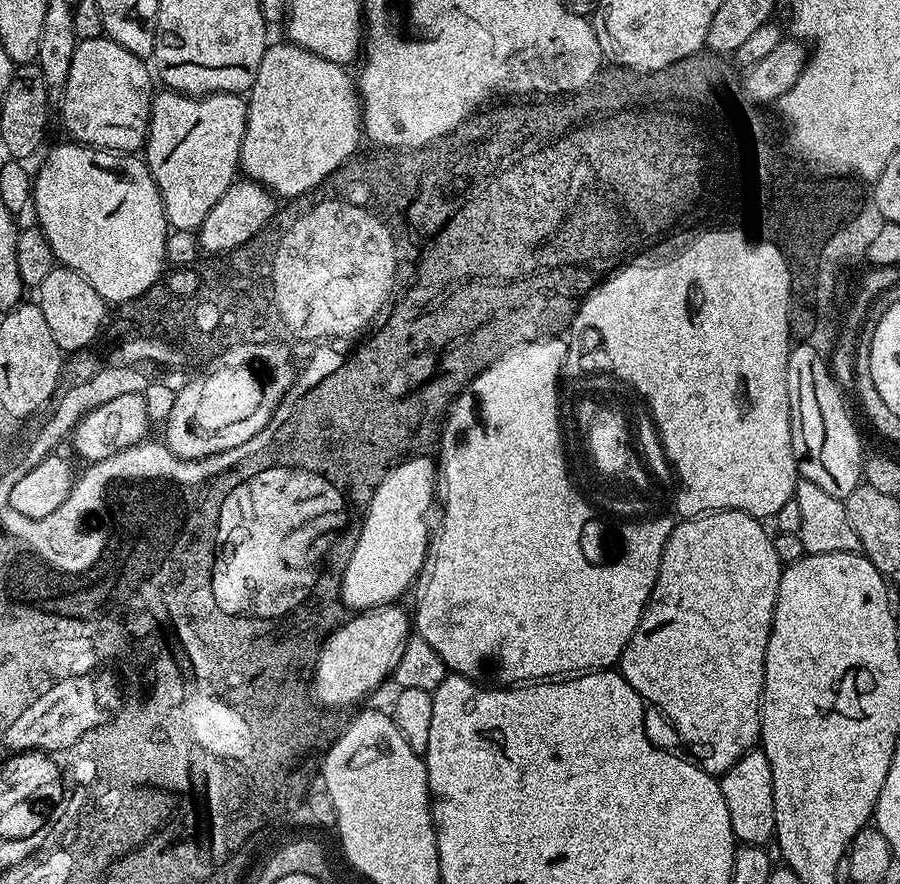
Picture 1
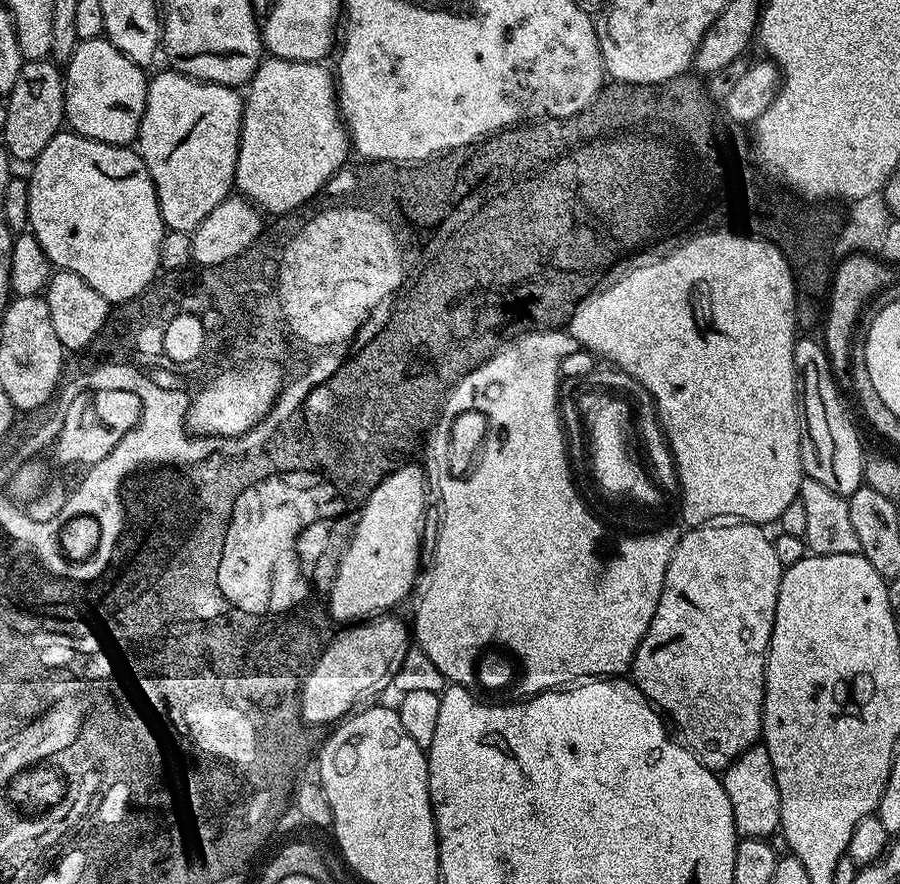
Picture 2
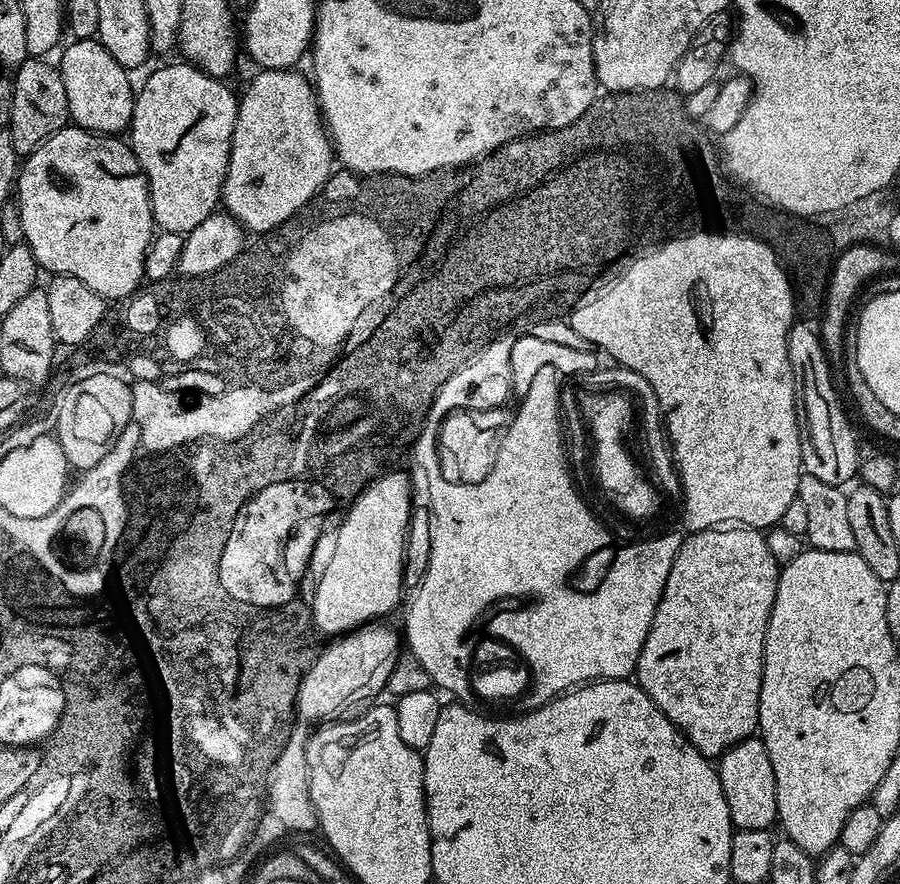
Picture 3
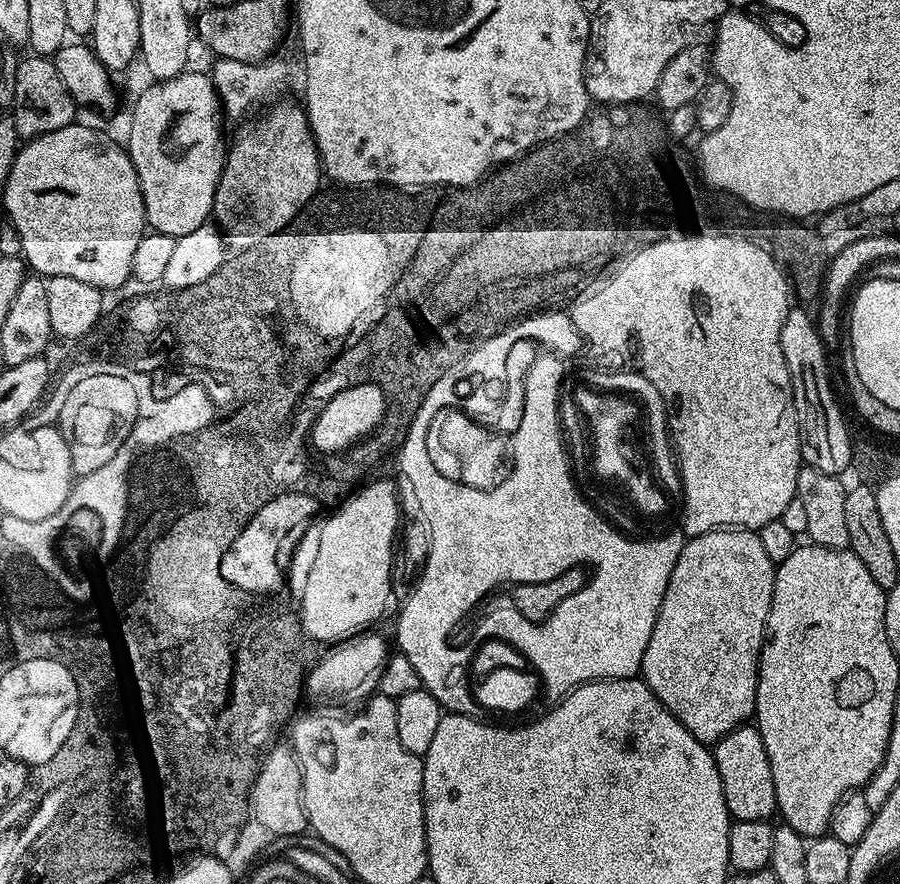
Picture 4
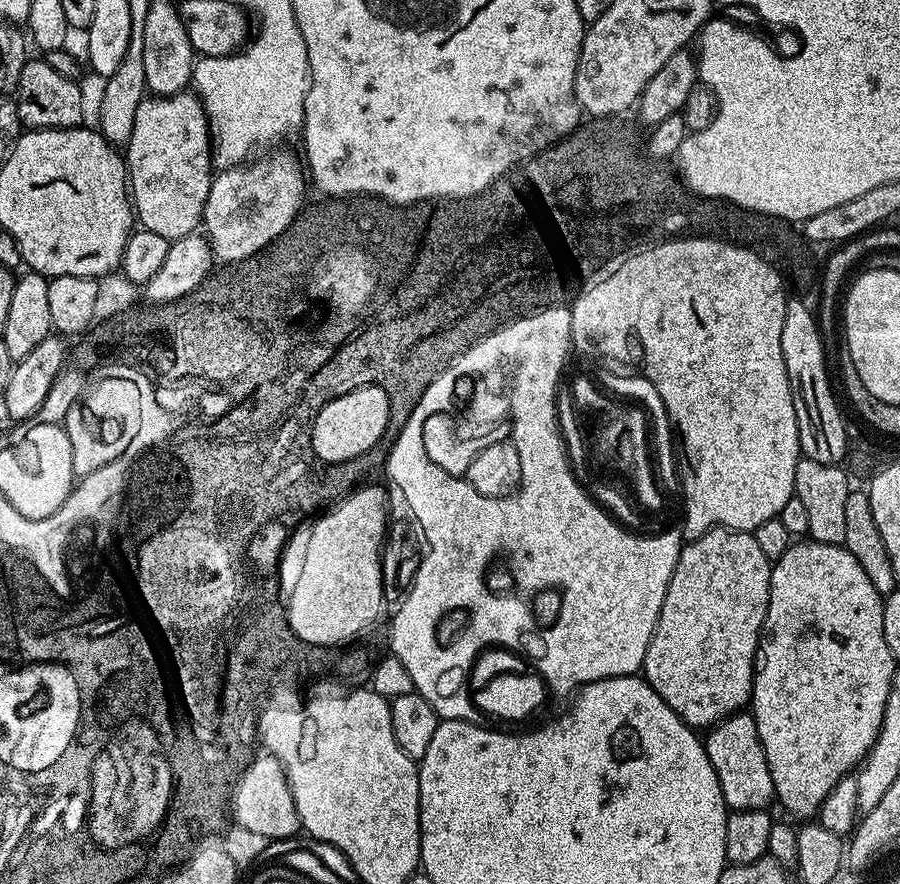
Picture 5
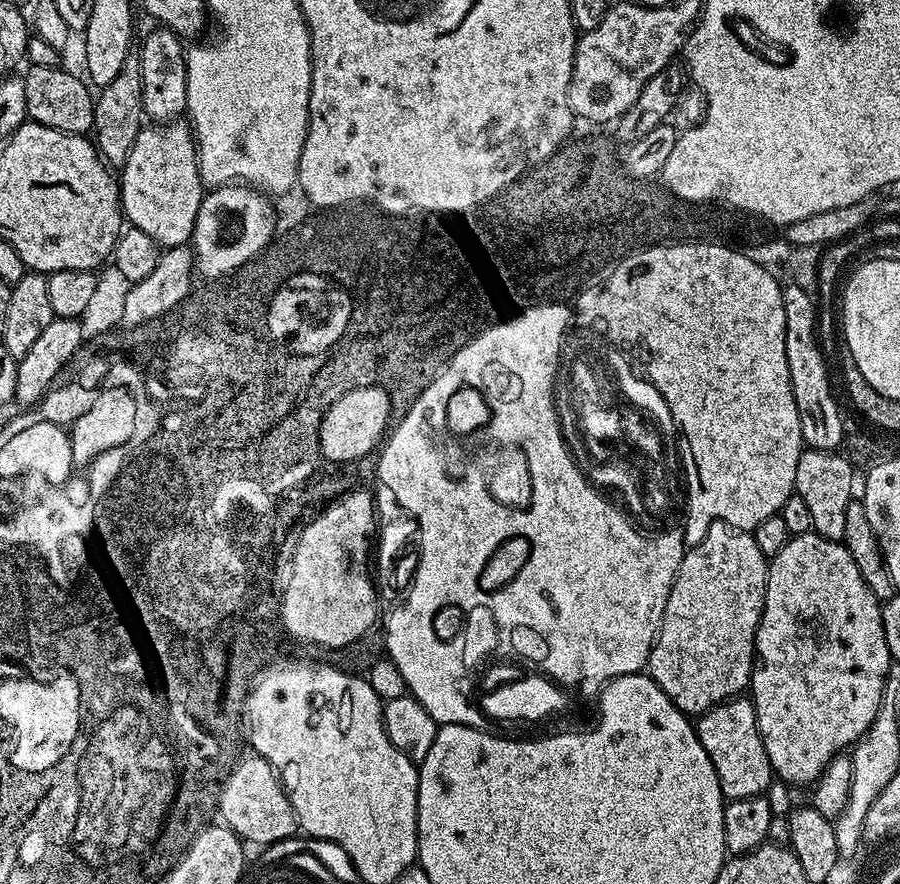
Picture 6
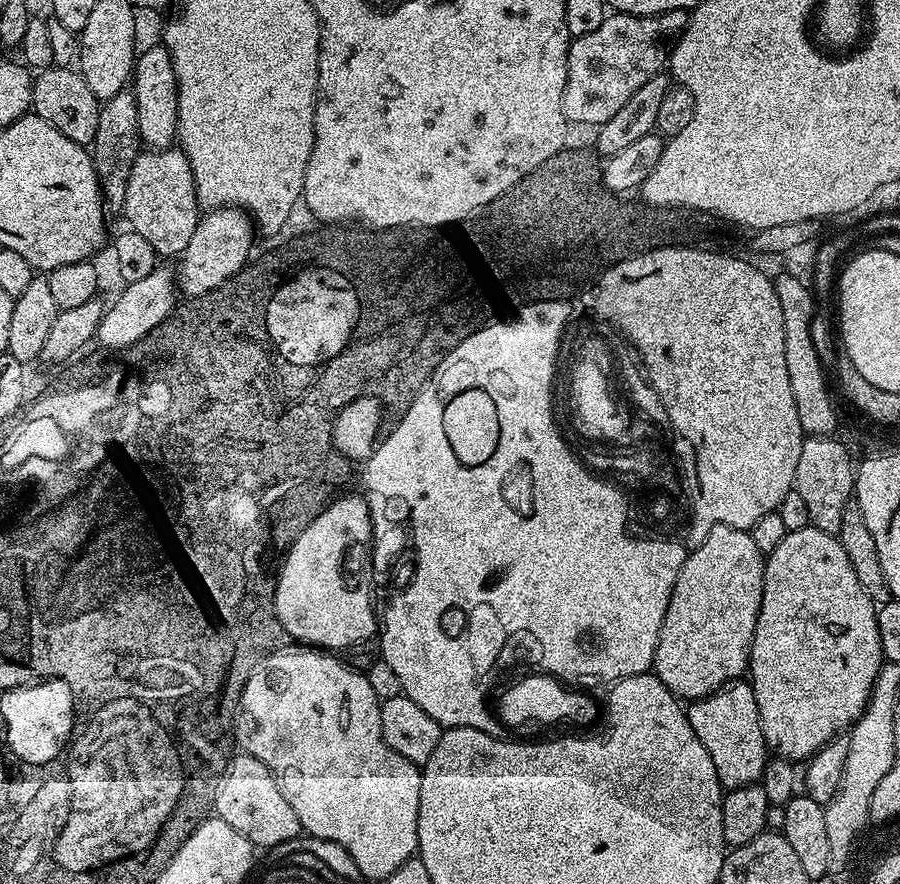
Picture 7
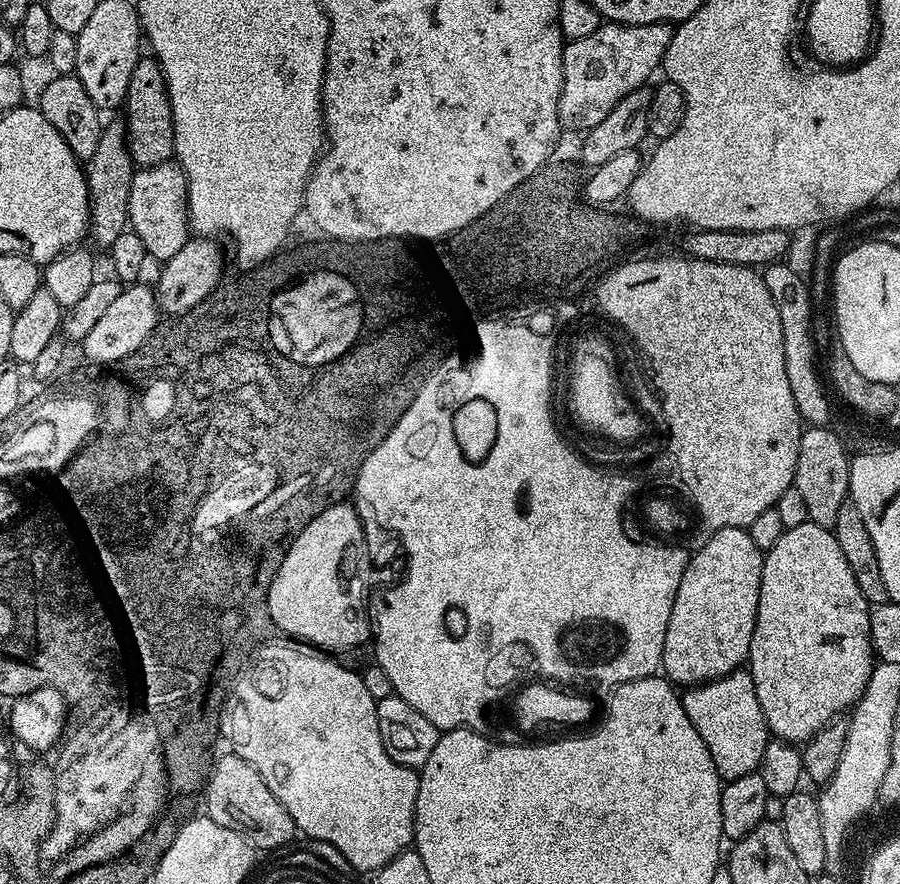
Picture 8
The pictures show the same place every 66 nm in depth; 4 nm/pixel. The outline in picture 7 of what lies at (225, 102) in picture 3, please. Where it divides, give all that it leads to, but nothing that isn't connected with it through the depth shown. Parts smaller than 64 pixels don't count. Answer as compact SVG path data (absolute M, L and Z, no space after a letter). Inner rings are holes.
M179 147L144 150L139 153L130 170L122 215L128 219L127 227L142 234L150 246L154 246L157 257L179 257L194 235L196 223L202 209L196 200L194 174L190 162Z

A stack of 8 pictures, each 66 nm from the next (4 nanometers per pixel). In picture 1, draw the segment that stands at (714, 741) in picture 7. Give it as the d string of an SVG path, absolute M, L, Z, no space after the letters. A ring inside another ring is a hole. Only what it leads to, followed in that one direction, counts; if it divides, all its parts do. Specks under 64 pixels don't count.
M762 750L747 752L730 770L719 777L722 798L730 810L730 826L741 845L767 845L776 835L776 811L774 810L774 774L770 774L770 762Z

